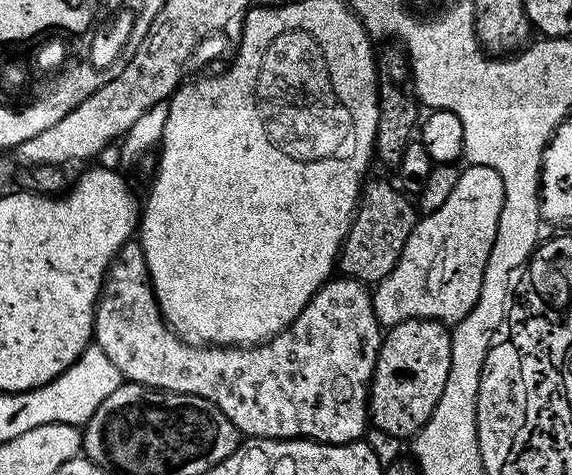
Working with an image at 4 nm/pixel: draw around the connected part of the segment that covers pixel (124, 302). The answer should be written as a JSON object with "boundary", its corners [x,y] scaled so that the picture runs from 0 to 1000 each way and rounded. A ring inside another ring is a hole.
{"boundary":[[[233,503],[222,507],[212,524],[203,531],[203,543],[192,554],[189,564],[189,577],[182,581],[182,600],[175,606],[175,629],[168,638],[168,680],[164,686],[164,722],[171,731],[178,731],[178,739],[185,739],[187,752],[199,762],[199,773],[206,773],[206,781],[215,789],[219,804],[234,811],[259,811],[266,819],[288,819],[294,827],[323,827],[325,832],[346,832],[353,840],[360,840],[367,848],[374,848],[388,865],[388,874],[395,874],[395,882],[402,882],[402,891],[409,891],[409,899],[420,905],[421,914],[432,916],[434,920],[488,920],[491,924],[537,924],[540,928],[565,928],[568,937],[603,937],[614,928],[628,928],[638,918],[636,909],[645,909],[647,903],[647,880],[643,876],[643,846],[647,842],[647,804],[650,800],[650,783],[657,771],[657,749],[664,737],[664,720],[668,716],[668,686],[659,676],[657,665],[649,655],[636,655],[636,659],[608,659],[608,600],[610,594],[601,587],[577,587],[563,602],[554,617],[545,623],[545,636],[535,638],[535,646],[524,661],[510,674],[510,682],[503,691],[495,693],[484,709],[476,712],[467,722],[456,722],[446,731],[344,731],[341,726],[327,724],[316,718],[309,701],[302,701],[292,684],[287,682],[287,672],[280,663],[280,642],[273,634],[273,615],[266,611],[266,594],[259,579],[259,564],[255,562],[255,545],[252,543],[252,531],[245,518],[243,505]]]}

